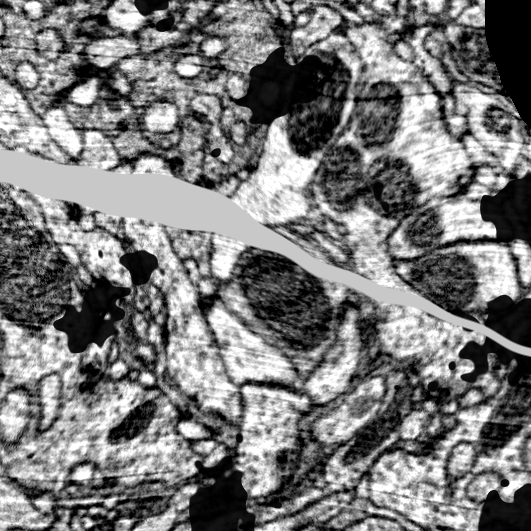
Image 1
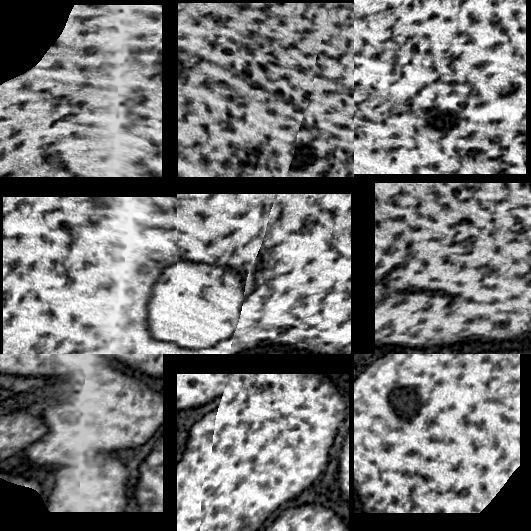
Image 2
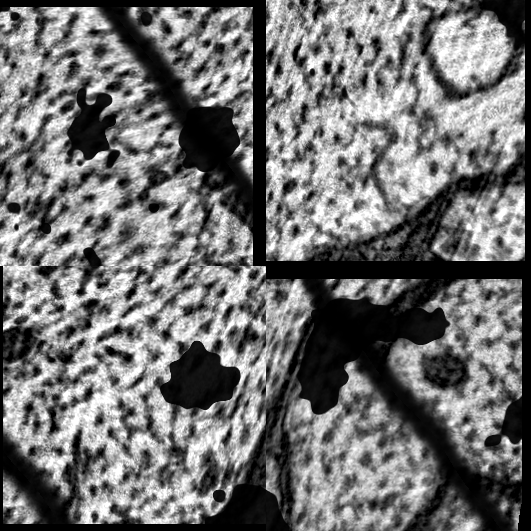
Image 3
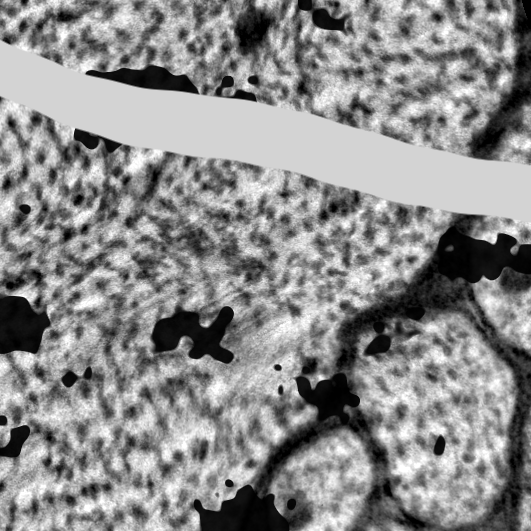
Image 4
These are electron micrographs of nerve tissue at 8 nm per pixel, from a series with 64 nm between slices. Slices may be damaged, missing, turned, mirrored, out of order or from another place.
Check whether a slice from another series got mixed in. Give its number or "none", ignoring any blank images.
1

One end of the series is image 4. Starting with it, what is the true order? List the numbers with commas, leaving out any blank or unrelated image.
4, 3, 2

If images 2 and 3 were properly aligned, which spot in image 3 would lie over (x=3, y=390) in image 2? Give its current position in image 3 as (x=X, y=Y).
(x=381, y=250)

